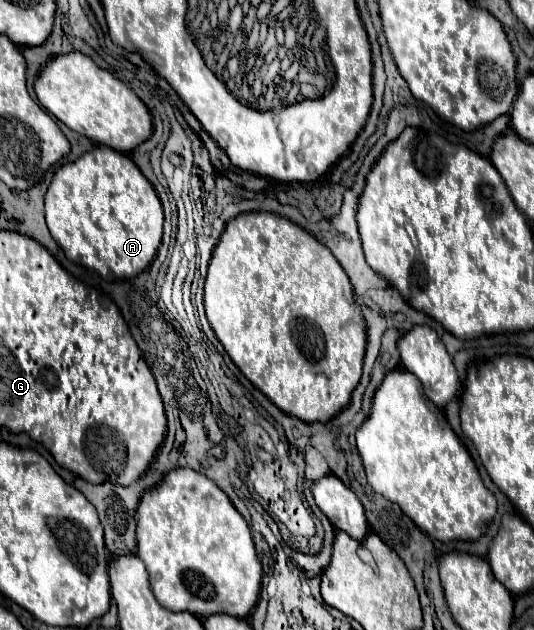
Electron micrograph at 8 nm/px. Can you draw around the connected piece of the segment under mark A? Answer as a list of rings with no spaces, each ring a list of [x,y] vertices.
[[[94,147],[80,159],[62,165],[46,191],[46,225],[54,241],[64,249],[70,261],[96,271],[108,281],[132,279],[148,269],[162,241],[162,223],[162,203],[150,181],[128,155],[110,147]]]

